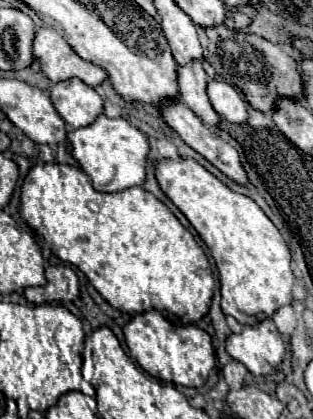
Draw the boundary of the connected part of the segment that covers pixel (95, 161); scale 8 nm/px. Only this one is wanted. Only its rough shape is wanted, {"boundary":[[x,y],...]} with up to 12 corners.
{"boundary":[[123,117],[67,131],[95,191],[143,183],[149,143]]}

